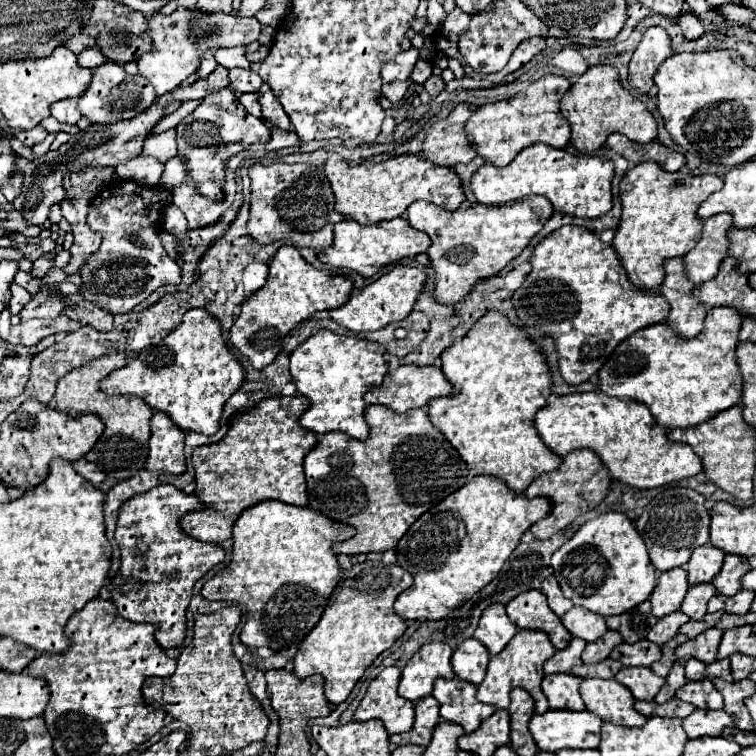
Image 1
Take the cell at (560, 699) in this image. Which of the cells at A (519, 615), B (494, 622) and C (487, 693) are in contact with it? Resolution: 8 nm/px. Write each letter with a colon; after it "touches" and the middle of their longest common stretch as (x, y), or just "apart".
A: apart
B: apart
C: touches (544, 693)

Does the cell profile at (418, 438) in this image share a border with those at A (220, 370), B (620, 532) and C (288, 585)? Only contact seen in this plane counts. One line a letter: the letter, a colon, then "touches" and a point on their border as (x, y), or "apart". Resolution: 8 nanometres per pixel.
A: apart
B: apart
C: touches (337, 521)

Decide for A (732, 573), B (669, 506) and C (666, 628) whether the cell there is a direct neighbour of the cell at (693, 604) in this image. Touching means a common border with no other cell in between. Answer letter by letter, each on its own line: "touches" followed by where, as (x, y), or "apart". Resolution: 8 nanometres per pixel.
A: touches (714, 587)
B: apart
C: touches (684, 613)

